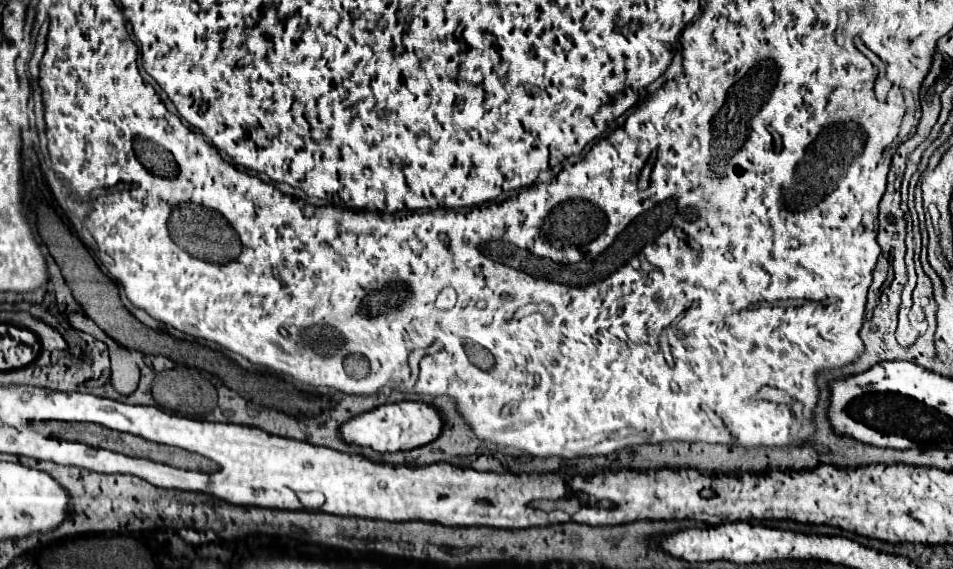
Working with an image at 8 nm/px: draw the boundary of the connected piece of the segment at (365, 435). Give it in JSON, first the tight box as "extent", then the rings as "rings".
{"extent":[339,401,443,453],"rings":[[[403,401],[403,403],[387,403],[373,411],[361,413],[349,421],[345,421],[339,427],[339,435],[345,443],[353,443],[359,447],[371,447],[379,453],[397,453],[397,451],[409,451],[415,447],[421,447],[429,441],[433,441],[443,427],[443,421],[439,413],[425,405],[415,401]]]}

